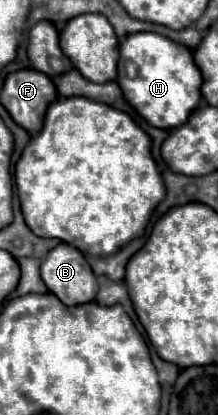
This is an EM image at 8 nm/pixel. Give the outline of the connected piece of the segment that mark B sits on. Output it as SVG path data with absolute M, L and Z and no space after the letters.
M56 245L40 267L40 277L48 291L54 293L64 305L90 303L96 297L98 281L84 255L68 245Z

